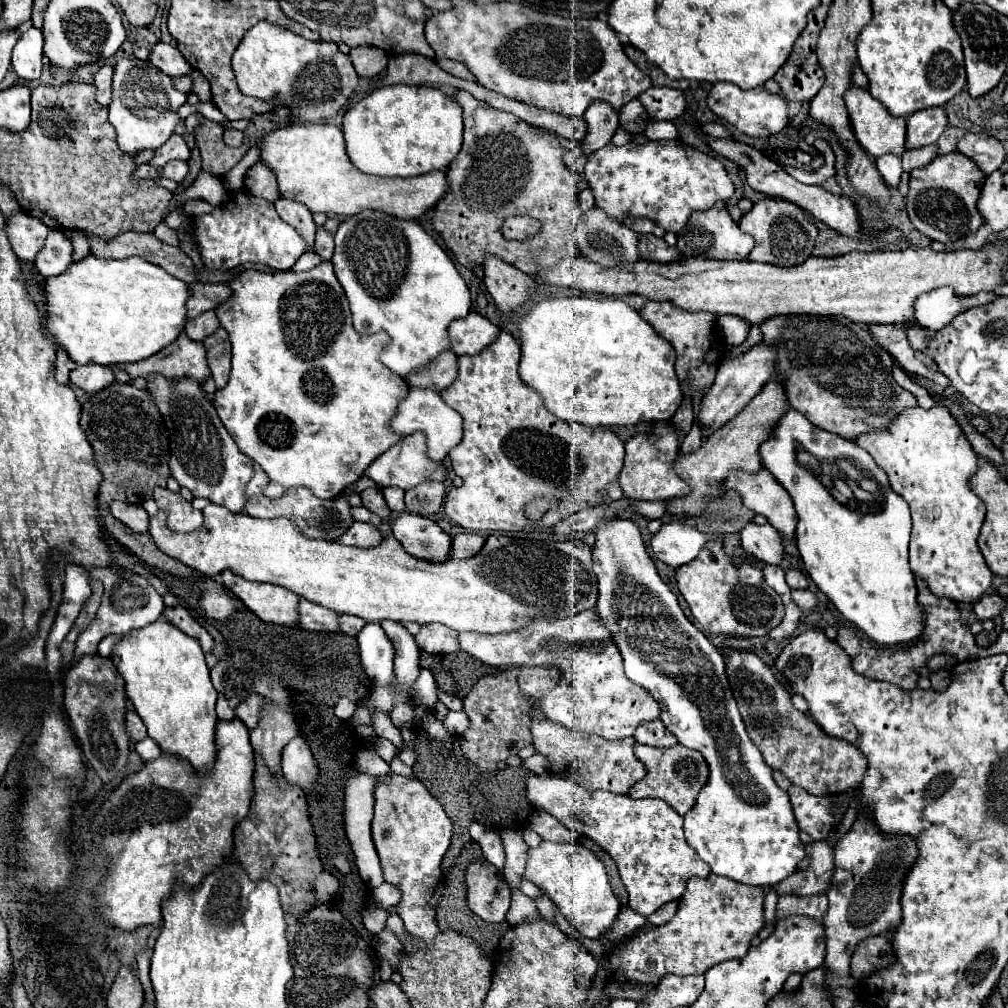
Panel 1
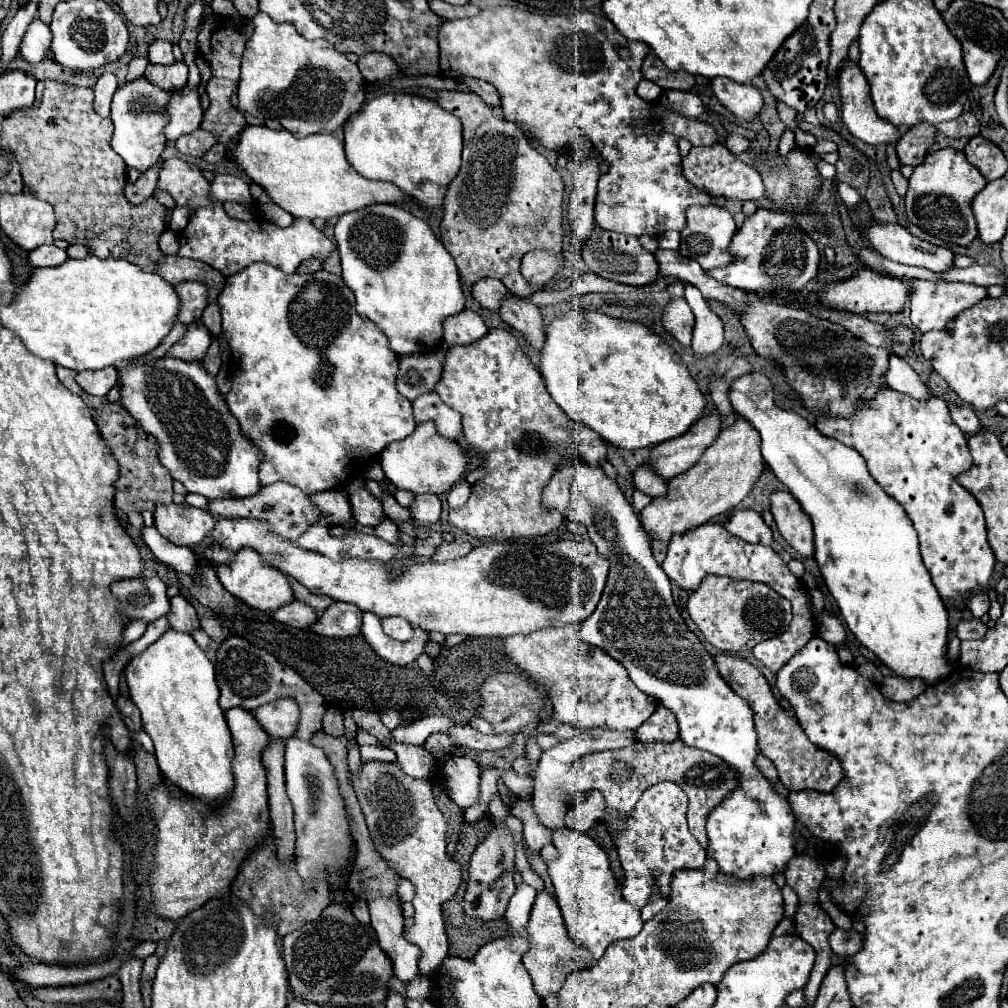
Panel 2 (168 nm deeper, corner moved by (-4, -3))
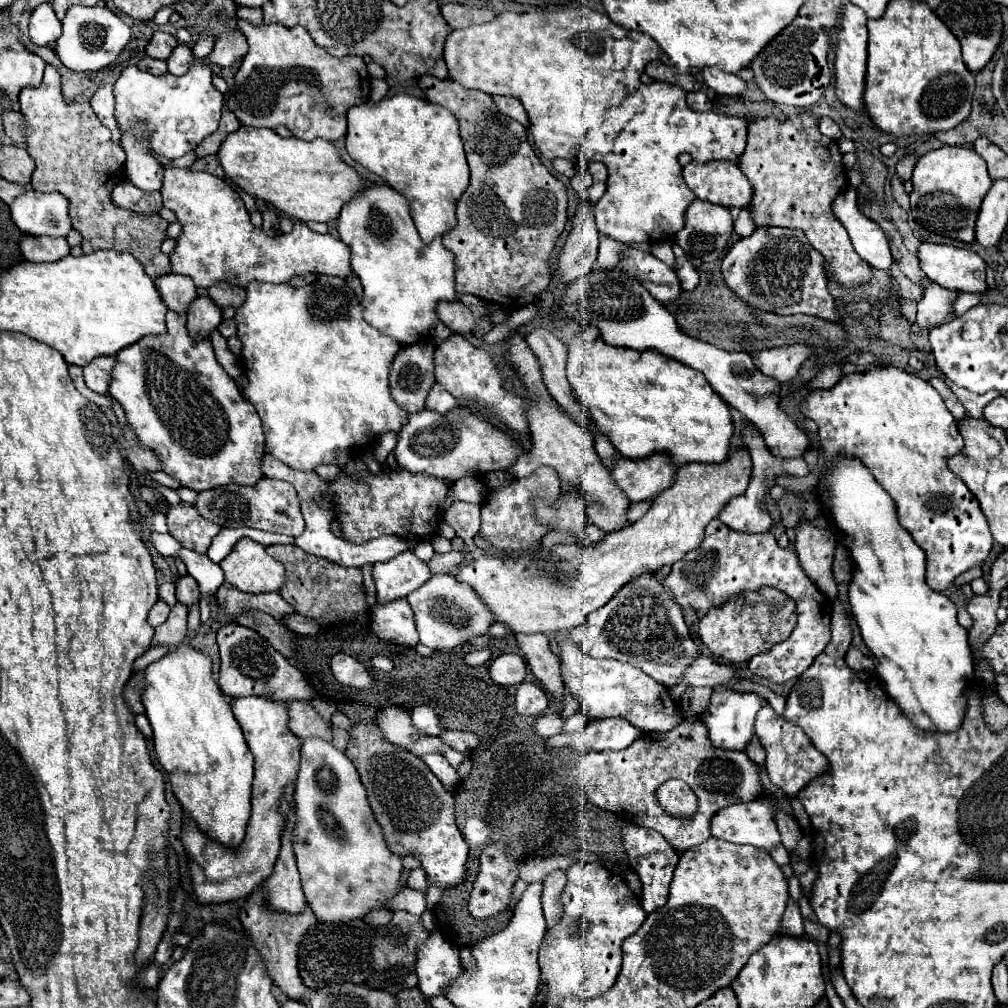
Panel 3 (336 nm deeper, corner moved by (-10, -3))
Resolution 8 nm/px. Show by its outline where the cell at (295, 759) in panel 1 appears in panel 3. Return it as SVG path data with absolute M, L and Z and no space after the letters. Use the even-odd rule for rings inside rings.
M304 739L300 747L300 771L294 787L296 803L296 843L294 855L302 879L306 901L320 921L352 921L362 919L370 909L380 909L386 899L400 891L402 859L388 851L378 823L372 819L372 809L366 801L364 785L352 761L324 739Z

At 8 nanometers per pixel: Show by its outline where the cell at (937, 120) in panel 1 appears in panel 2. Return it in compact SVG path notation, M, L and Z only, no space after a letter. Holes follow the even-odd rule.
M920 123L912 127L898 143L896 143L896 155L900 165L920 165L924 161L924 155L928 153L930 145L934 143L936 127L930 127L928 123Z

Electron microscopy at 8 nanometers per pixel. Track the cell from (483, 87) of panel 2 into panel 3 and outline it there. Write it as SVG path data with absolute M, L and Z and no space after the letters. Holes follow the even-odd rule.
M492 95L492 99L494 99L496 107L498 107L504 115L508 115L508 117L520 121L524 127L528 127L528 115L526 115L526 111L524 111L524 107L522 107L522 103L520 103L518 99L514 99L514 97L504 97L504 95Z

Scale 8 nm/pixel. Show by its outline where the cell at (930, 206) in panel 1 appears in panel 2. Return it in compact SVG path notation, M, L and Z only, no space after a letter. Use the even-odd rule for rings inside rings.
M952 147L930 151L924 157L924 163L914 167L914 173L908 183L906 215L910 223L918 225L922 231L944 239L954 245L970 245L976 233L976 221L972 215L972 199L984 189L986 179L980 171L966 159L964 151Z

